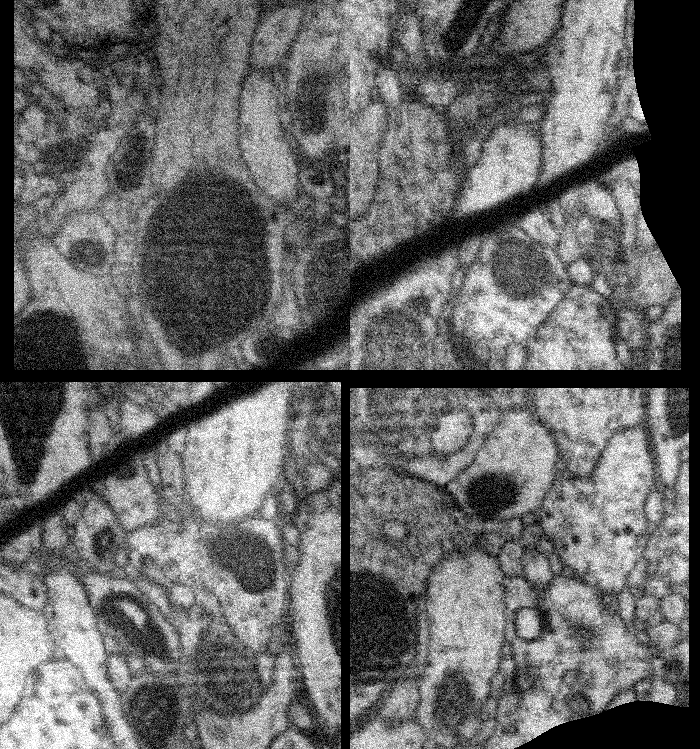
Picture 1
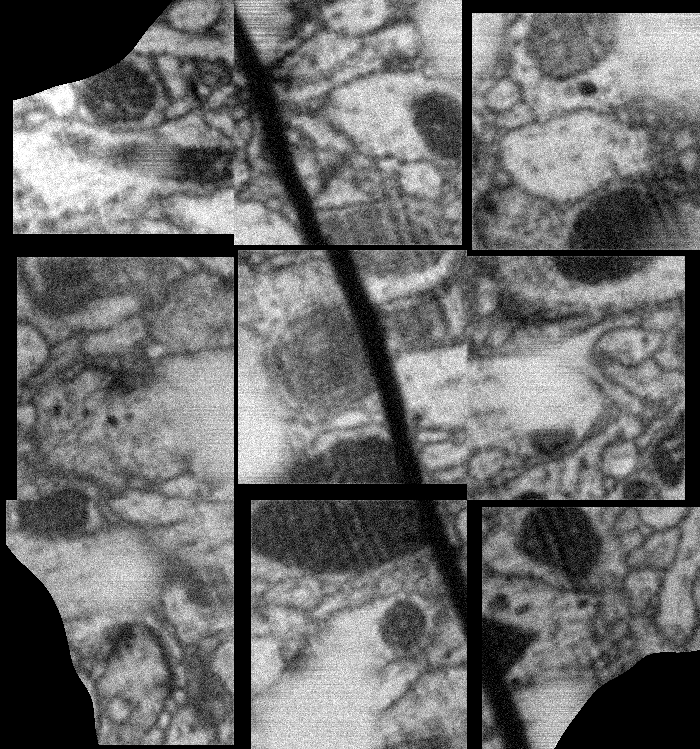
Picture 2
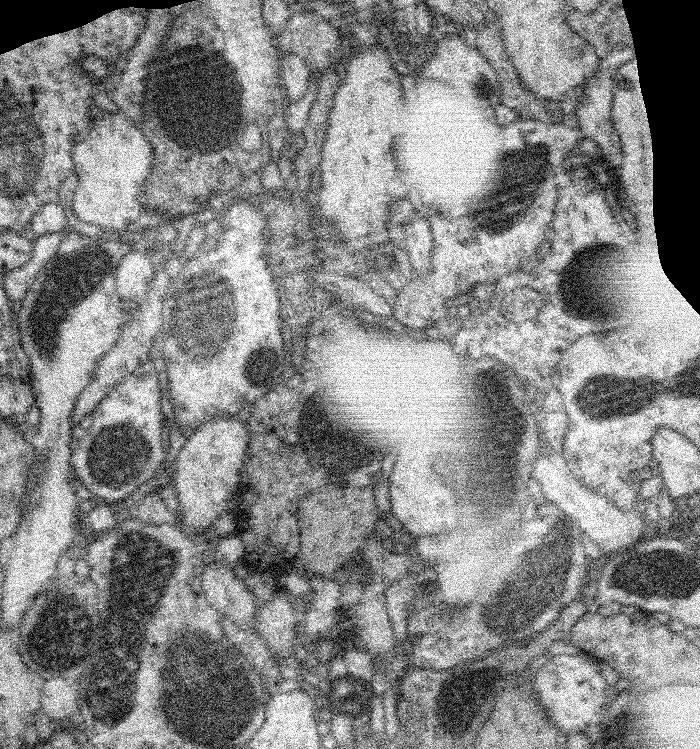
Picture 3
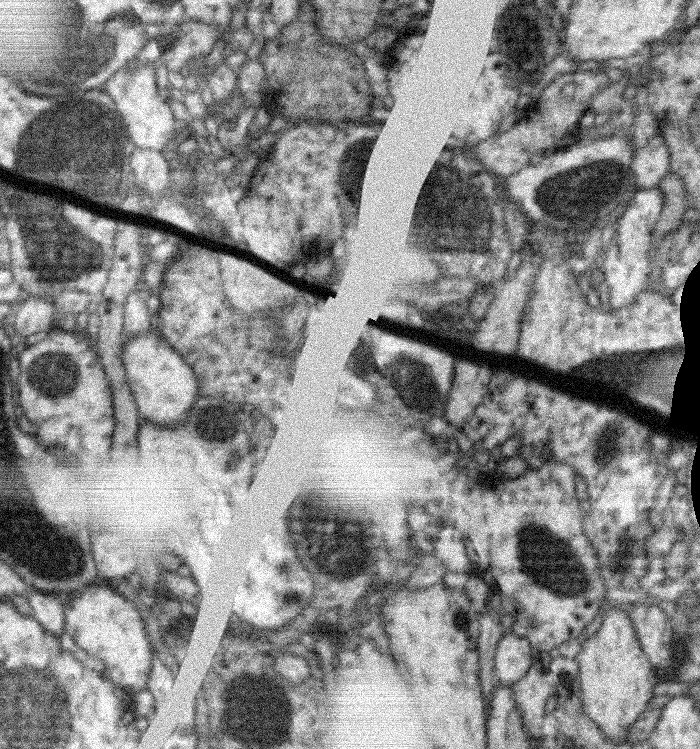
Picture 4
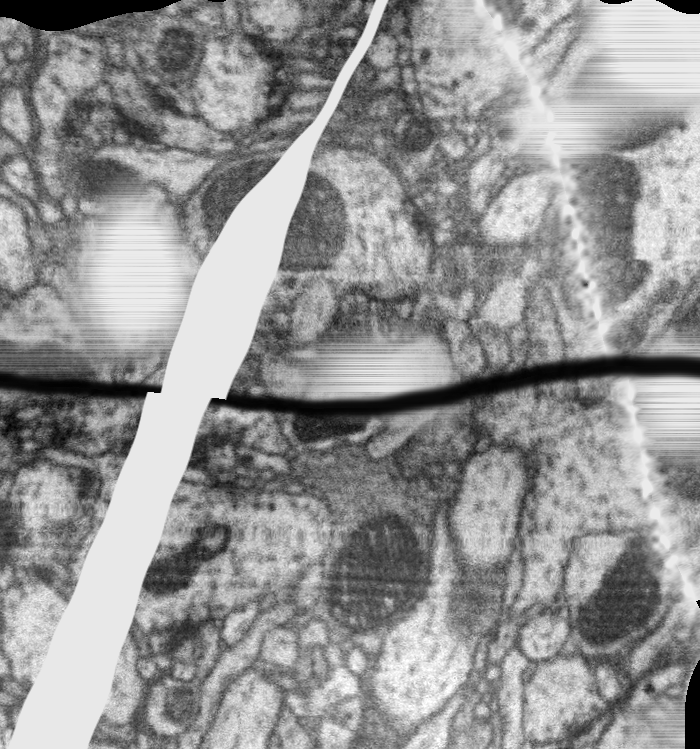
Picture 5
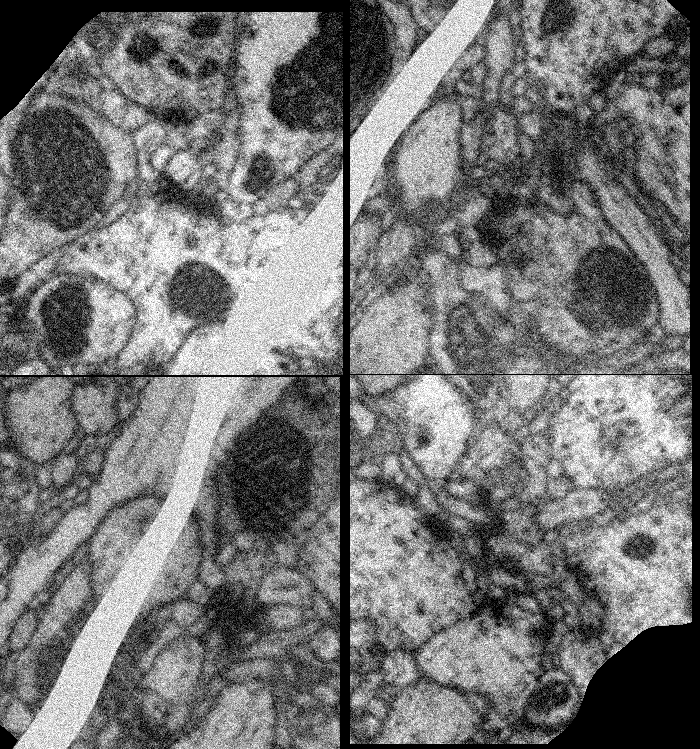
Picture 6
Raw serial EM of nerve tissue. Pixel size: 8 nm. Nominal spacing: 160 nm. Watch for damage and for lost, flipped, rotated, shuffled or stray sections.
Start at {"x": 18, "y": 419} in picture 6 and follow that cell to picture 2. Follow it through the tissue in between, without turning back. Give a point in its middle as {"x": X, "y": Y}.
{"x": 561, "y": 159}

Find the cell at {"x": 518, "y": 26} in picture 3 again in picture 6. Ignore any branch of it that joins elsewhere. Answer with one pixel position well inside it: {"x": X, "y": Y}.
{"x": 426, "y": 725}

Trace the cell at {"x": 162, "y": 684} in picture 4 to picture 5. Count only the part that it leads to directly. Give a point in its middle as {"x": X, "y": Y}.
{"x": 511, "y": 694}

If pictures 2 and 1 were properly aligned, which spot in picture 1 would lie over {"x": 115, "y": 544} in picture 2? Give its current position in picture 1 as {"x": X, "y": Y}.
{"x": 230, "y": 27}

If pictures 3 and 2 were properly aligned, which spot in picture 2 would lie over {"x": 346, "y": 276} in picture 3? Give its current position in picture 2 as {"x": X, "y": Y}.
{"x": 449, "y": 373}

